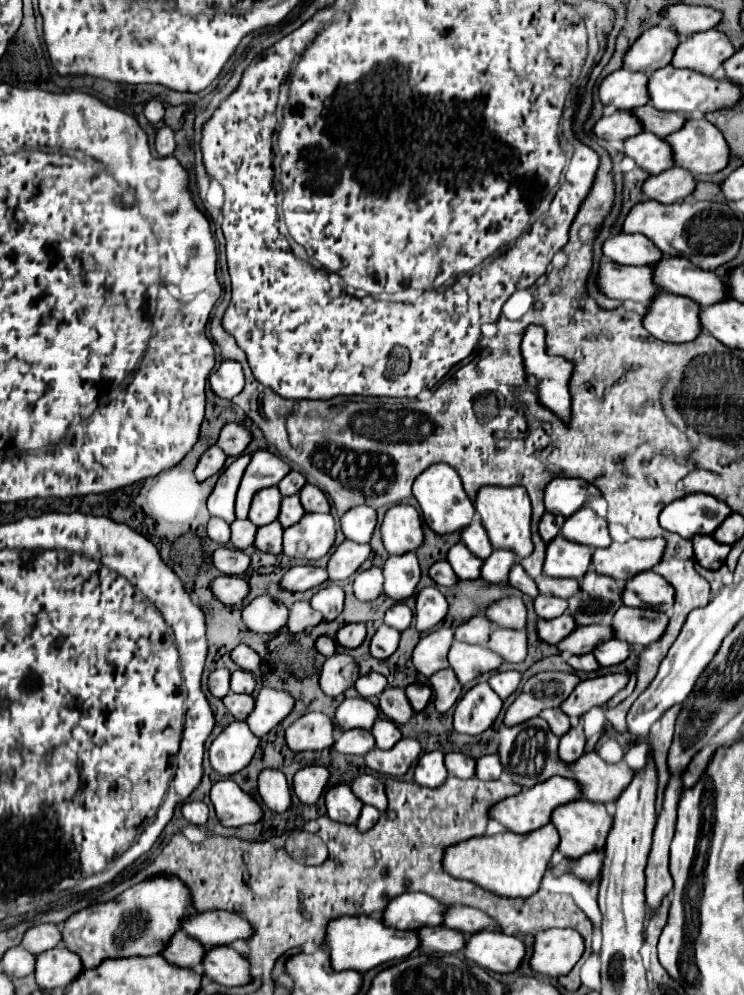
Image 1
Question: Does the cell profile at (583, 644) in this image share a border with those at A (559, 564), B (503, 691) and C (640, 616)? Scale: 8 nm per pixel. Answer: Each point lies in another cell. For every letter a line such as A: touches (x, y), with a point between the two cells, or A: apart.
A: apart
B: apart
C: touches (611, 630)

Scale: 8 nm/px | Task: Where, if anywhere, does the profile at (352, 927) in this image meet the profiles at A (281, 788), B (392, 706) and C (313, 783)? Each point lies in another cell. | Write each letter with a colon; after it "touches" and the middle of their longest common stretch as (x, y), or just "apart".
A: apart
B: apart
C: apart

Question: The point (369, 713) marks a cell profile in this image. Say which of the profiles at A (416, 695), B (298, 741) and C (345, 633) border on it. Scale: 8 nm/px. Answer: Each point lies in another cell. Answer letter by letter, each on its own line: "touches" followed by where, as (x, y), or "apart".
A: apart
B: touches (334, 723)
C: apart

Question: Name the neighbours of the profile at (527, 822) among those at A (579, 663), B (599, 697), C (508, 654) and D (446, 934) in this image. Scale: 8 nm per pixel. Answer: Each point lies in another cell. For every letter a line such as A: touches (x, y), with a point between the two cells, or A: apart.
A: apart
B: apart
C: apart
D: apart

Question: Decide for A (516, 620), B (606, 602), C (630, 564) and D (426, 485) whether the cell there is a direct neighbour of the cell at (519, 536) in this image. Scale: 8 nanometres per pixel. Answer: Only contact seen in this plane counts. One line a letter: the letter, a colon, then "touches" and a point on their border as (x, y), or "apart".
A: apart
B: apart
C: apart
D: touches (474, 509)

